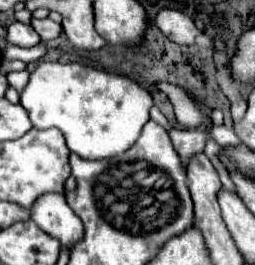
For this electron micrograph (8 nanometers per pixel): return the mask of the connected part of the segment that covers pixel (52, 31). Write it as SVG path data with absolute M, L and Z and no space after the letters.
M34 19L30 21L30 25L34 27L34 31L40 35L42 41L50 41L50 39L56 39L62 31L62 25L54 23L52 19Z

